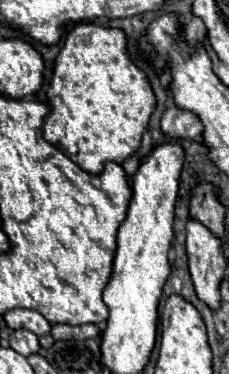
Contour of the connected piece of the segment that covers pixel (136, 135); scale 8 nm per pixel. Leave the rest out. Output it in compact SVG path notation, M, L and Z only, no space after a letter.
M91 22L77 24L69 32L65 46L55 60L47 98L51 104L51 112L45 118L43 126L45 140L61 148L89 174L99 174L103 170L103 164L109 160L121 164L127 156L135 154L139 150L141 136L149 124L151 112L157 106L157 98L147 80L147 74L131 60L131 54L127 52L127 34L121 28L105 28Z

